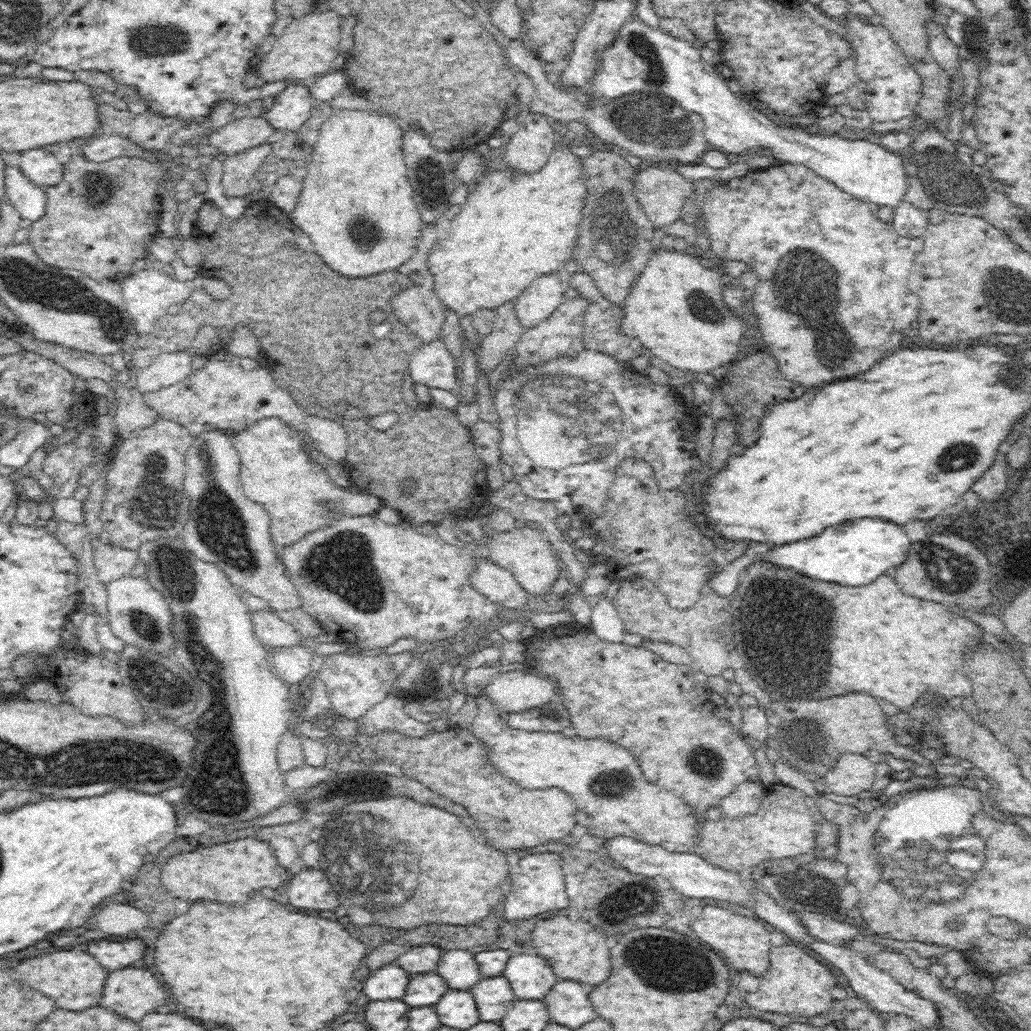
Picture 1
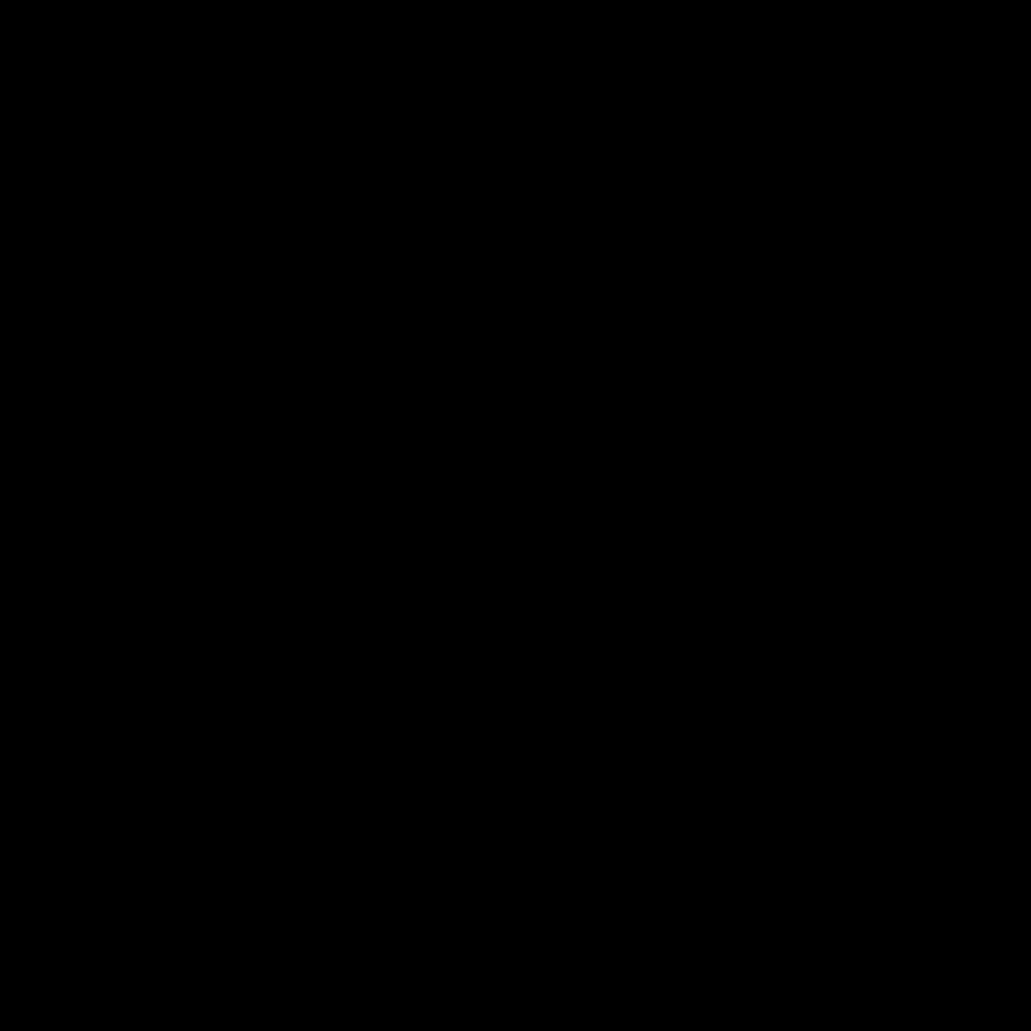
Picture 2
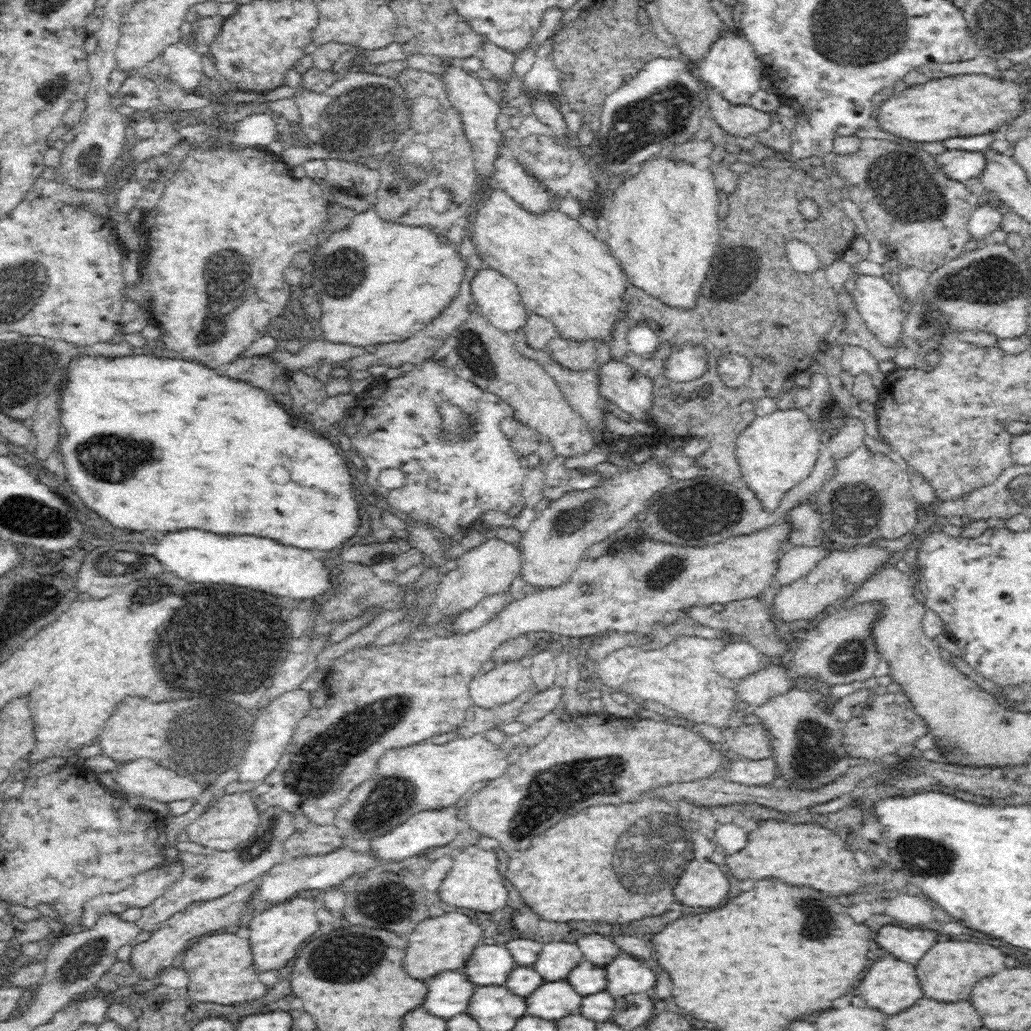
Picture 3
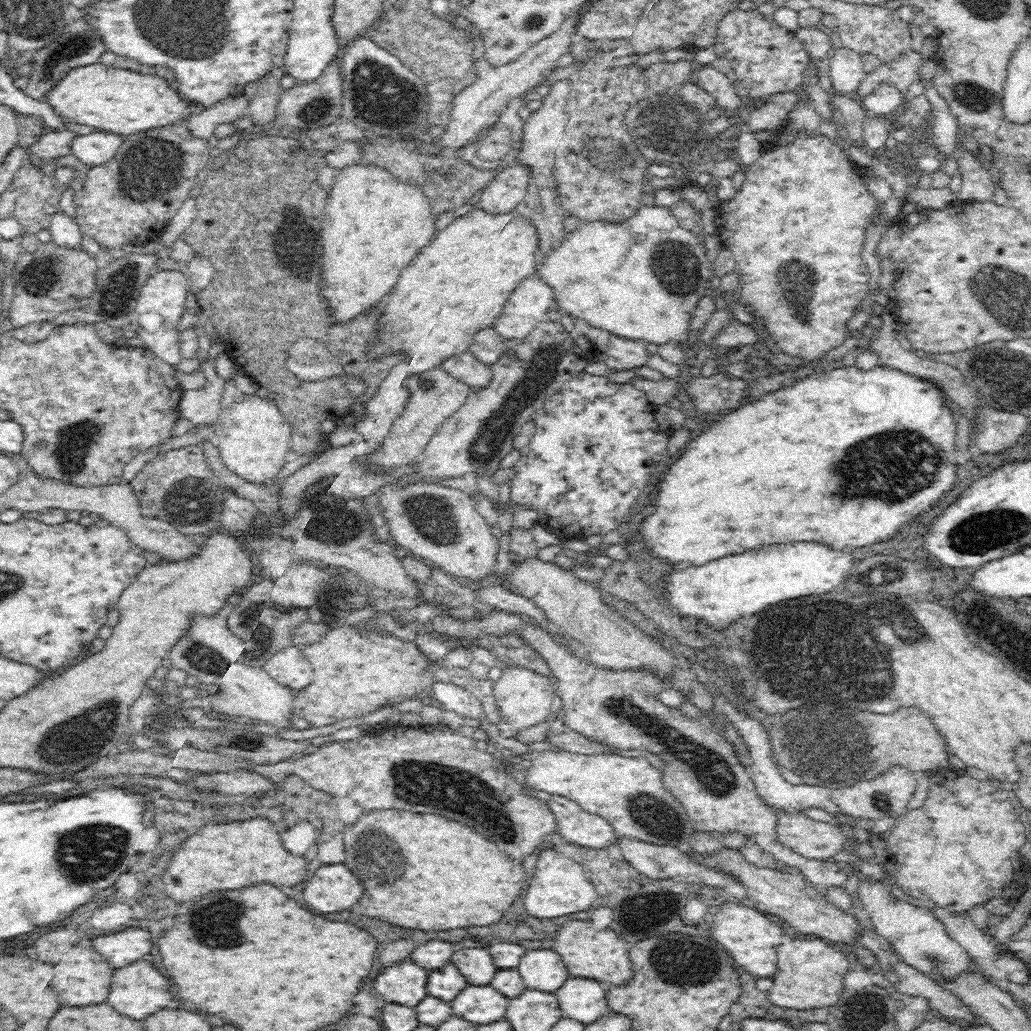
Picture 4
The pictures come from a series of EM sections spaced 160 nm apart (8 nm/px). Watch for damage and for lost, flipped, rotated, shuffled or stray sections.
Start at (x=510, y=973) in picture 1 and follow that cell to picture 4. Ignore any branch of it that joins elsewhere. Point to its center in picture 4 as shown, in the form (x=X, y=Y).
(x=539, y=970)

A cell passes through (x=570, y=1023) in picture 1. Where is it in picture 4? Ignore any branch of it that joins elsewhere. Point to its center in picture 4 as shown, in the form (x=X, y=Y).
(x=582, y=1000)

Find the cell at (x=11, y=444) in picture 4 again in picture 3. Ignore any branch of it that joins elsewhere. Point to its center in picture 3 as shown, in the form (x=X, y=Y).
(x=1028, y=450)

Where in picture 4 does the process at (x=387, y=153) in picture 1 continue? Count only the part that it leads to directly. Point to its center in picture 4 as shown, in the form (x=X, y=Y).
(x=372, y=224)

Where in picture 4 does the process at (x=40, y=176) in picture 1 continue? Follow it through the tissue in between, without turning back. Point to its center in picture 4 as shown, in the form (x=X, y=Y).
(x=92, y=150)

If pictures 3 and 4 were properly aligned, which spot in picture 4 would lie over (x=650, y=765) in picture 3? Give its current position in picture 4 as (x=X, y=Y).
(x=374, y=774)

